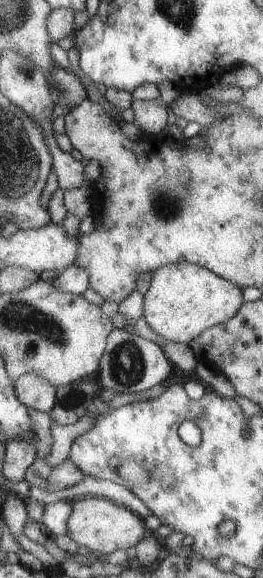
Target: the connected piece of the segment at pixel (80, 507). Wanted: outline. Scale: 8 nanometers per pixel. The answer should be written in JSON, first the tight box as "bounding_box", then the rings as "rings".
{"bounding_box":[66,495,148,554],"rings":[[[86,495],[72,500],[72,510],[66,518],[66,530],[70,539],[78,546],[86,546],[92,553],[97,554],[107,554],[118,549],[126,550],[148,533],[143,518],[138,514],[96,495]]]}

